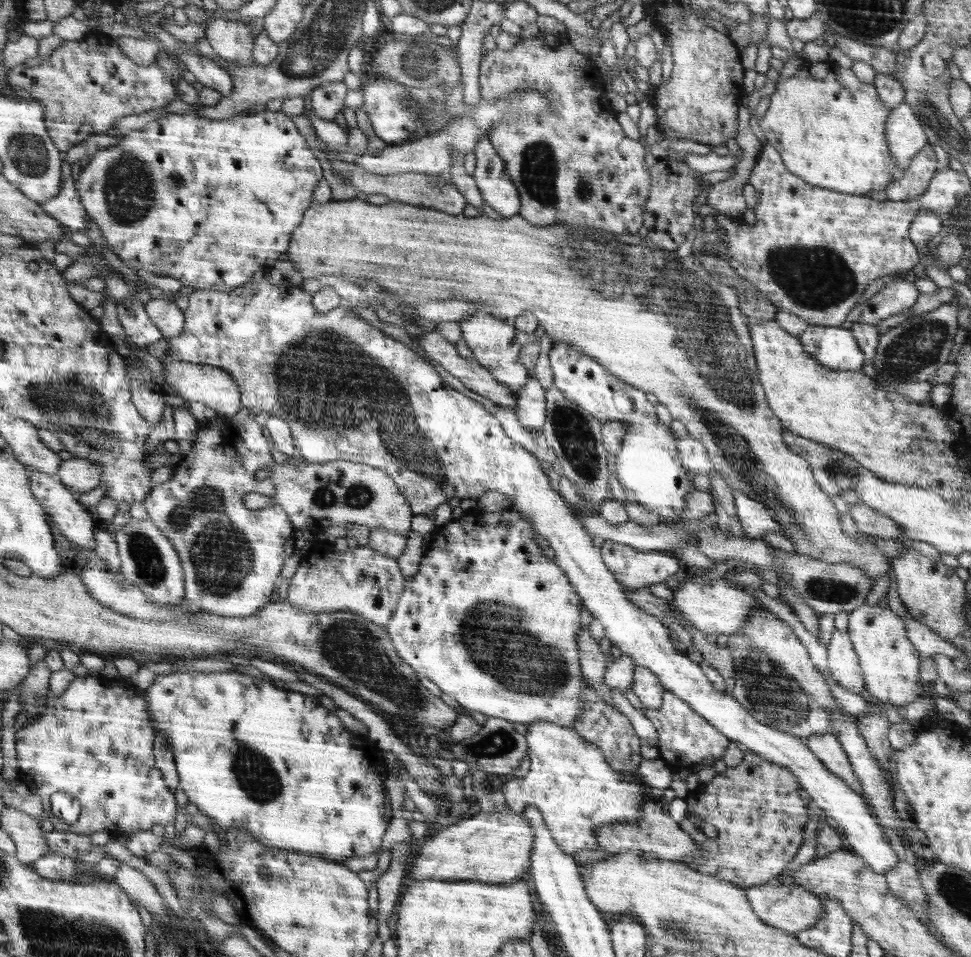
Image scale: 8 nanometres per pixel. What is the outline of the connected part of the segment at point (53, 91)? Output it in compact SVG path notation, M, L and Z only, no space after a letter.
M91 31L80 40L62 43L52 55L40 65L28 67L22 63L9 72L9 82L18 89L27 90L35 100L46 108L48 130L56 146L67 154L77 144L88 140L93 134L107 133L114 124L126 116L144 114L163 109L179 98L177 86L169 74L156 62L140 66L130 59L122 46L101 31Z

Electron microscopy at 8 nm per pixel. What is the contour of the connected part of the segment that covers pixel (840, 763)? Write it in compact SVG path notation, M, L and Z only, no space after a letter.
M824 733L808 737L807 747L824 763L829 771L839 775L839 778L847 783L847 786L859 794L860 798L864 800L868 812L871 817L876 820L876 824L882 828L882 832L888 837L892 849L896 849L896 842L892 842L892 834L888 834L890 828L886 828L880 824L880 819L876 817L874 809L868 805L868 799L864 798L862 794L862 784L854 774L851 767L848 755L844 752L842 745L837 741L837 738L832 733Z

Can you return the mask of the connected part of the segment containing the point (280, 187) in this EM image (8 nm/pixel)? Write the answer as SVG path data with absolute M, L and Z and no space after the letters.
M266 108L266 110L256 109L246 117L236 115L226 120L206 118L200 116L199 112L166 114L160 119L150 121L144 129L132 131L118 146L98 152L84 165L77 187L89 216L100 226L107 240L107 246L121 260L126 261L129 267L148 270L155 274L165 272L181 280L185 286L193 286L196 290L232 290L247 284L254 272L272 266L284 254L284 250L290 248L288 246L288 242L291 242L290 236L294 236L295 230L302 224L302 214L305 214L306 208L314 202L312 192L318 186L320 178L322 168L318 164L318 159L314 158L310 148L306 148L306 142L300 133L296 132L296 126L292 124L290 116L281 111L271 112Z

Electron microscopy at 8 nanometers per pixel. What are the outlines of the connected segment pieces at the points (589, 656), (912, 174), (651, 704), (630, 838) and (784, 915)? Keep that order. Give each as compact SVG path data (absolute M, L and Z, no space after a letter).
M579 630L577 643L580 646L580 662L583 678L587 679L587 686L592 687L596 694L603 698L610 706L615 706L608 688L603 681L607 669L605 655L602 653L598 641L592 638L589 630Z
M929 142L910 161L904 176L887 186L885 193L891 201L916 199L926 192L932 177L937 173L939 163Z
M635 667L632 690L643 706L650 709L660 708L666 692L657 674L648 667Z
M664 802L642 803L642 815L634 823L614 823L614 825L602 825L596 833L598 849L620 855L628 851L637 851L643 855L649 855L653 859L670 860L682 863L682 858L690 857L698 853L698 846L692 842L692 837L686 831L680 830L678 822L667 815Z
M778 879L763 885L756 885L745 889L747 897L753 906L756 916L778 930L784 930L787 934L795 935L804 930L809 930L818 923L820 913L824 906L820 904L820 898L797 884L780 884Z

